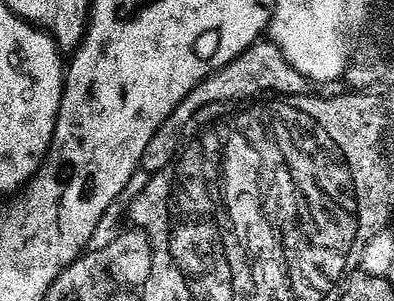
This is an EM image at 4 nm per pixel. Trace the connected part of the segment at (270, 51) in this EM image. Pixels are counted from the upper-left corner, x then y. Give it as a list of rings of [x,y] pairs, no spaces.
[[[260,38],[241,54],[237,54],[233,62],[221,66],[215,72],[210,72],[204,80],[197,82],[197,86],[193,86],[193,90],[189,90],[189,94],[185,94],[183,101],[171,111],[165,118],[165,122],[161,122],[159,129],[149,138],[149,144],[145,146],[145,154],[141,154],[139,159],[139,168],[151,174],[156,169],[170,165],[177,156],[170,148],[180,141],[185,125],[204,110],[210,109],[212,107],[210,104],[219,104],[222,100],[239,102],[244,98],[259,98],[264,94],[301,96],[308,91],[308,88],[309,81],[285,60],[277,45],[267,38]]]

